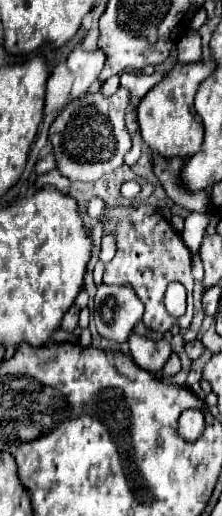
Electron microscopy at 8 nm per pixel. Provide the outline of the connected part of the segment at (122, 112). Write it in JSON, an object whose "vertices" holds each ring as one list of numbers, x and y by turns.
{"vertices":[[118,87,118,91,112,97,106,97,104,93,86,93,84,97,72,99,56,117,56,121,50,127,50,141,54,147,54,155,58,161,58,171,72,179,72,181,98,181,102,175,122,167,124,155,130,151,132,141,130,133,126,129,124,117,126,117,126,107,128,107,128,91,124,87]]}

